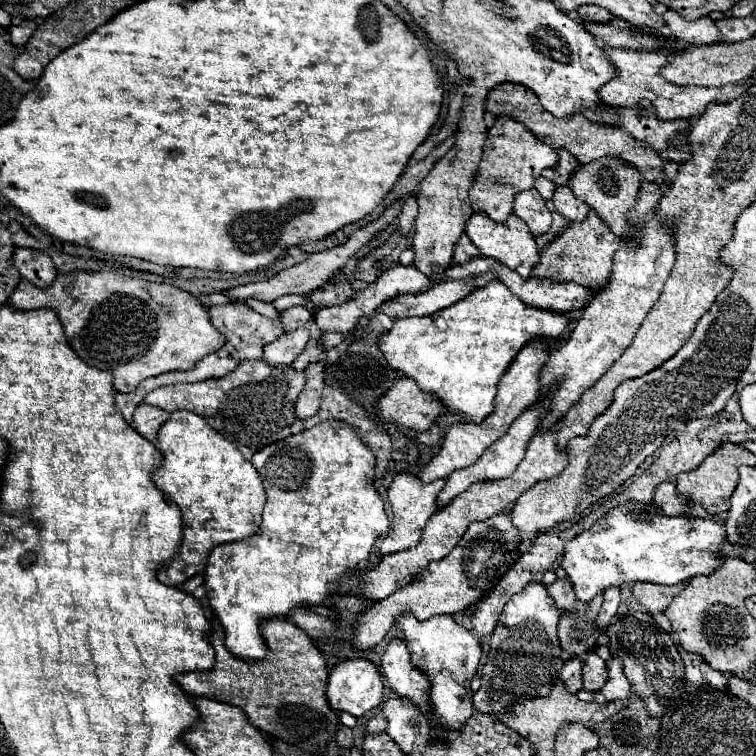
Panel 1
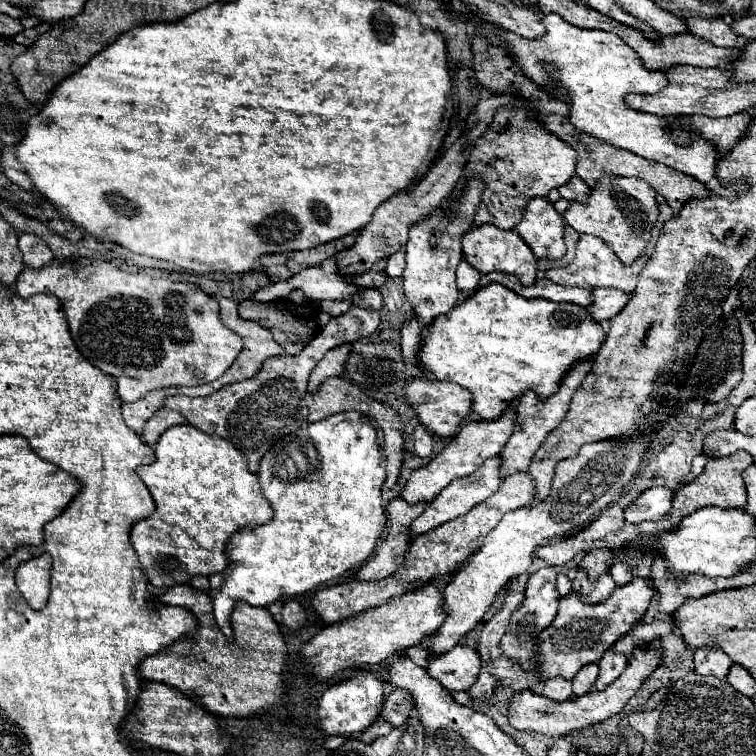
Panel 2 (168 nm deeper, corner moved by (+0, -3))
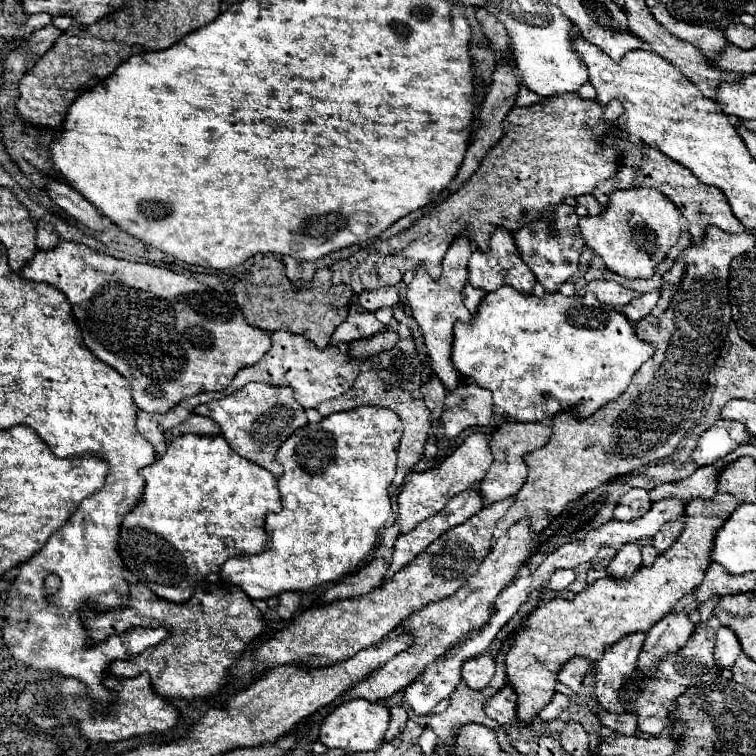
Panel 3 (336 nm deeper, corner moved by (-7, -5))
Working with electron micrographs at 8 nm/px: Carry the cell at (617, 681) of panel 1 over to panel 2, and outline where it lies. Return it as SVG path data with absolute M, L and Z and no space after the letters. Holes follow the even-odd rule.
M607 649L603 659L599 661L599 677L595 681L595 689L603 691L625 671L628 665L628 657L623 653L613 653Z

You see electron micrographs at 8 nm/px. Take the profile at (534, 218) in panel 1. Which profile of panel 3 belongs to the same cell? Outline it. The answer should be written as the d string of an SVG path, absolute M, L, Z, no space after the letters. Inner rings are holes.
M562 203L558 207L554 207L550 219L542 219L538 223L532 223L532 225L526 225L522 229L518 229L514 233L514 241L516 241L516 249L518 249L518 255L522 257L522 261L532 269L532 273L536 275L538 283L548 291L548 293L554 293L560 289L562 283L570 281L572 275L578 271L578 265L580 265L580 255L586 247L584 243L584 237L580 233L580 227L578 227L578 215L574 211L574 207ZM556 229L556 235L552 235L550 231Z

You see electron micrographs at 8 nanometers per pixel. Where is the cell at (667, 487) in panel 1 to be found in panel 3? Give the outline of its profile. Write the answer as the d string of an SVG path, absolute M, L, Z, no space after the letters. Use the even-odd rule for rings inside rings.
M630 489L628 493L624 493L612 513L614 519L618 521L634 521L638 517L642 517L646 511L650 511L652 503L648 499L648 491L646 489Z

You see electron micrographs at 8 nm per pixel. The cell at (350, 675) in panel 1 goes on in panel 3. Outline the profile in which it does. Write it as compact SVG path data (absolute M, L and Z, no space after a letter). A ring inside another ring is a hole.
M350 699L340 703L322 723L320 741L328 749L344 751L374 751L384 743L384 733L388 729L388 709L380 703L370 703L366 699Z

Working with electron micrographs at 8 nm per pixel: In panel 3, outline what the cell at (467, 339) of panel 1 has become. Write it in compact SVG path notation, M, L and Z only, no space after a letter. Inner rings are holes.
M502 285L498 291L486 295L470 325L456 323L452 363L462 377L492 391L494 407L502 409L502 415L516 421L546 421L562 411L586 419L594 409L618 399L630 385L632 375L652 353L654 347L638 339L634 323L616 307L600 303L594 293L572 297L546 293L544 297L536 297Z

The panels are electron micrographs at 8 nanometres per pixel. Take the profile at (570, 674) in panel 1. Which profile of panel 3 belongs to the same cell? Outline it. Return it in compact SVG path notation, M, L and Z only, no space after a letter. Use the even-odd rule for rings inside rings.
M554 693L552 701L538 713L538 717L542 721L554 721L566 707L568 707L568 697L562 695L562 693Z

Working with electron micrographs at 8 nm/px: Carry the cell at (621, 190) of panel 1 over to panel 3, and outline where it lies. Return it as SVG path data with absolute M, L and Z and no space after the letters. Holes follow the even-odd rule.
M628 189L616 191L610 197L608 209L598 216L587 215L579 219L580 231L586 245L602 257L612 273L626 279L650 279L676 245L682 235L680 211L676 205L658 189Z

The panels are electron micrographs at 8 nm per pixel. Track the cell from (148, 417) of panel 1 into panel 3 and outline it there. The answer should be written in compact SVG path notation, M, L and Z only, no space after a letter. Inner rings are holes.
M190 415L190 419L186 419L186 423L170 429L166 433L166 441L172 441L180 435L218 435L220 433L220 425L216 421L212 421L210 417L202 417L202 415Z

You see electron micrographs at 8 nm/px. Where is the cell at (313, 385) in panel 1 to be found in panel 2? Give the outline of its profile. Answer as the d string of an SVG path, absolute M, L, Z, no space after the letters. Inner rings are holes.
M351 345L335 347L335 349L331 349L331 351L317 363L317 367L311 371L311 377L309 377L309 385L307 385L307 393L309 393L309 395L315 395L315 393L319 391L319 387L323 385L325 379L343 373L343 365L345 365L345 361L347 361L347 353L349 353L349 351L351 351Z

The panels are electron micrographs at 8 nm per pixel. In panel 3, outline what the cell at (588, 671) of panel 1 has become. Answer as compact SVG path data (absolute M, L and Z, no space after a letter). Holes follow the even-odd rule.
M586 657L568 659L568 661L560 667L560 671L558 671L558 681L564 683L564 685L568 685L574 693L578 693L580 687L582 687L582 679L584 679L584 675L586 675L588 669L592 669L592 665L588 663Z

